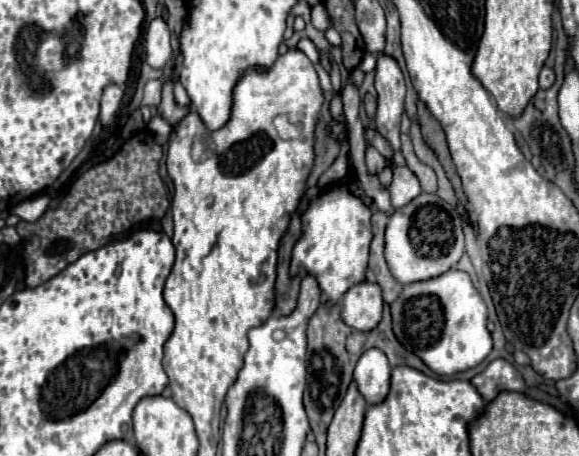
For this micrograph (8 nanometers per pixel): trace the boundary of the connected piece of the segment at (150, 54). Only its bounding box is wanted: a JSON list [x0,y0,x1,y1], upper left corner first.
[145,18,171,68]

